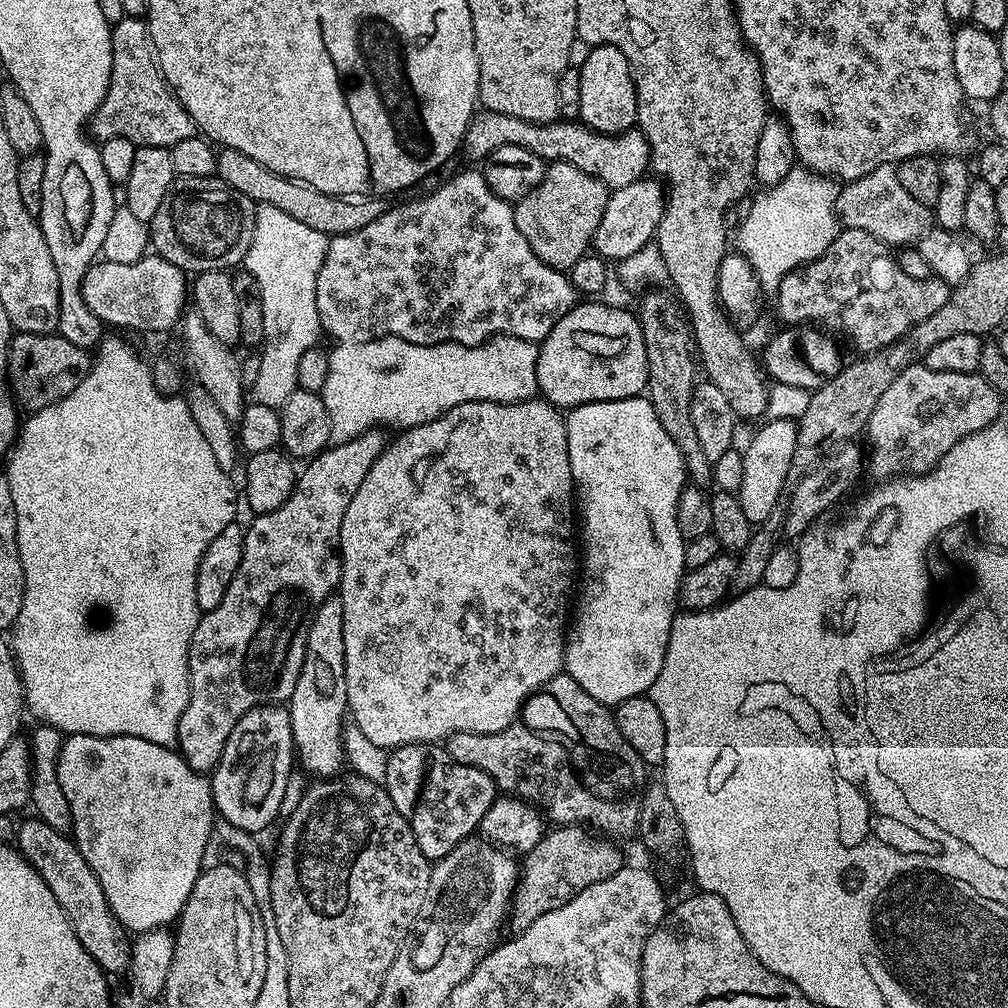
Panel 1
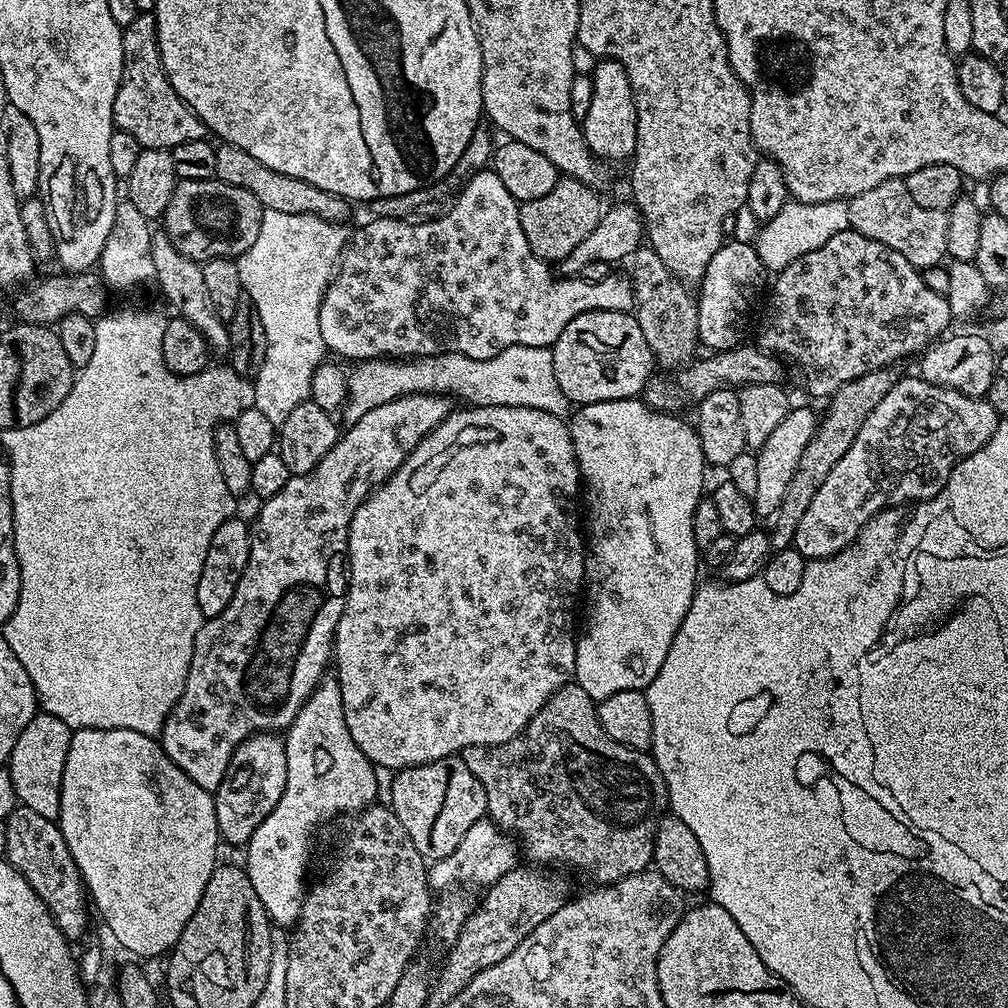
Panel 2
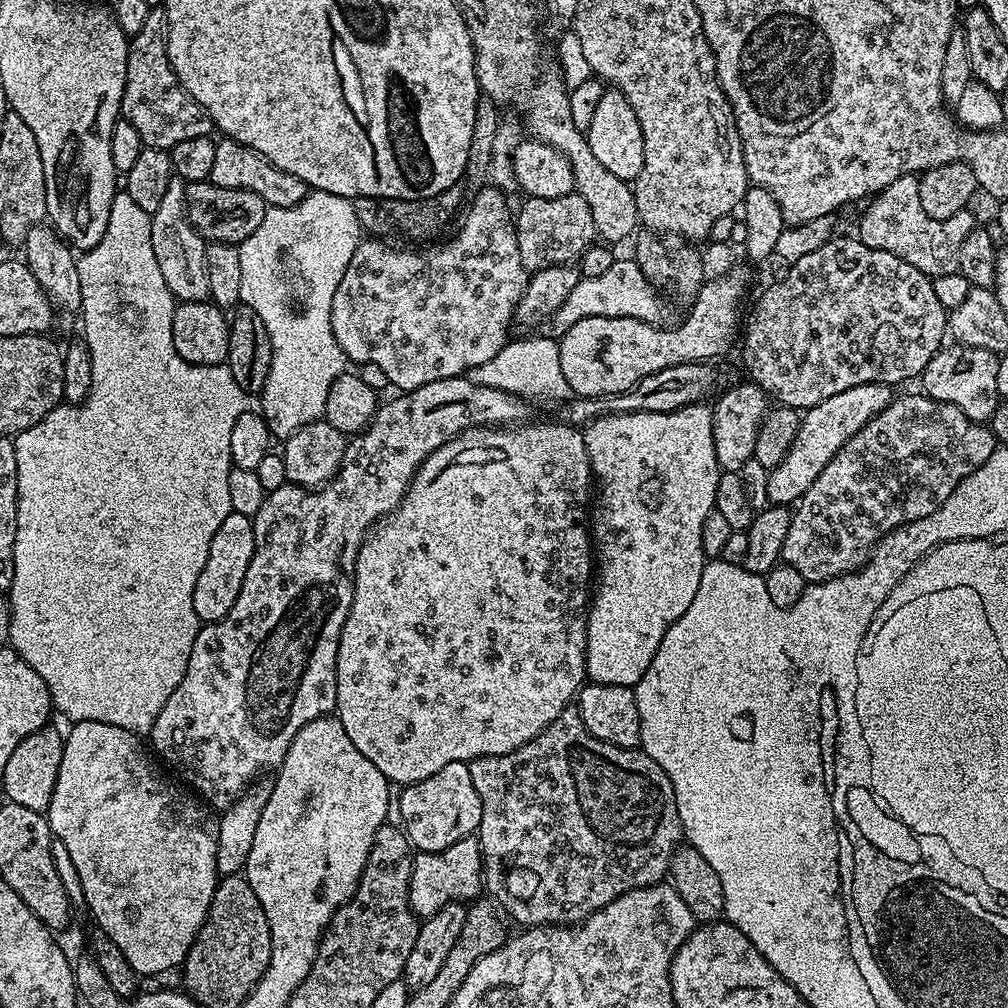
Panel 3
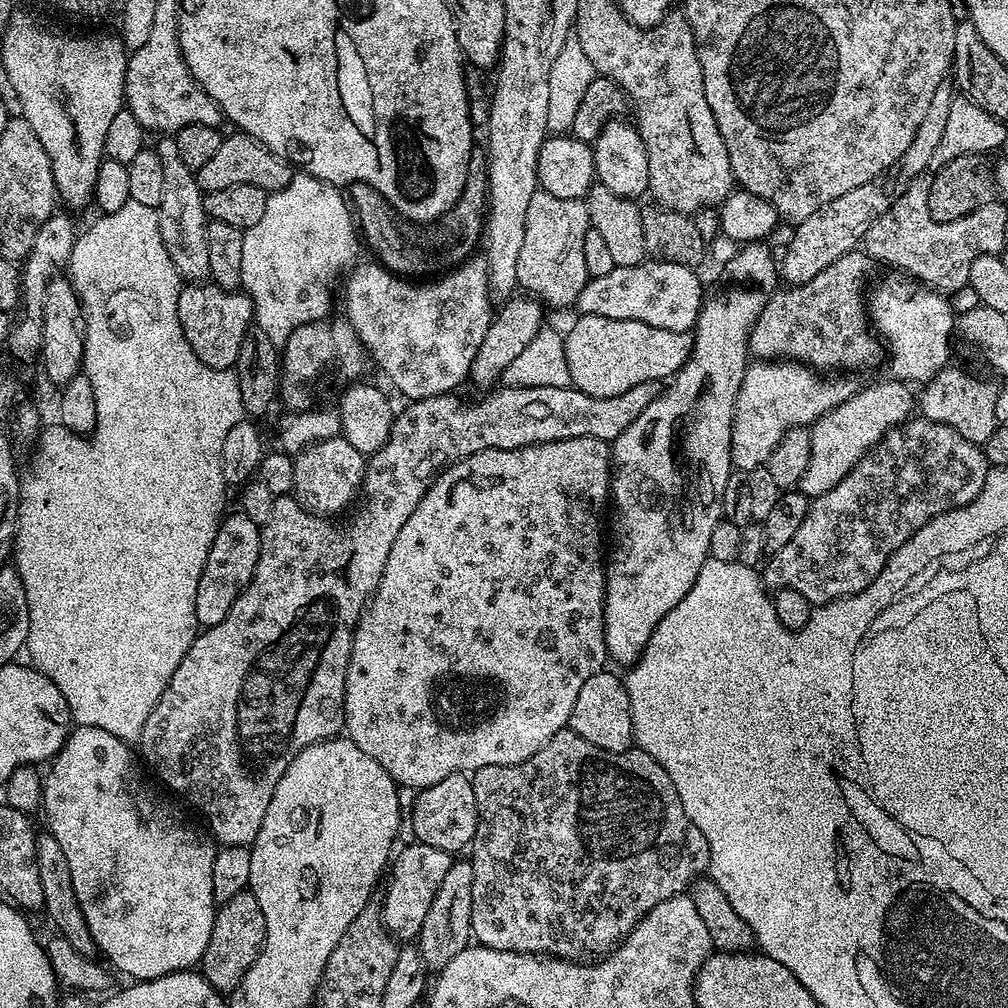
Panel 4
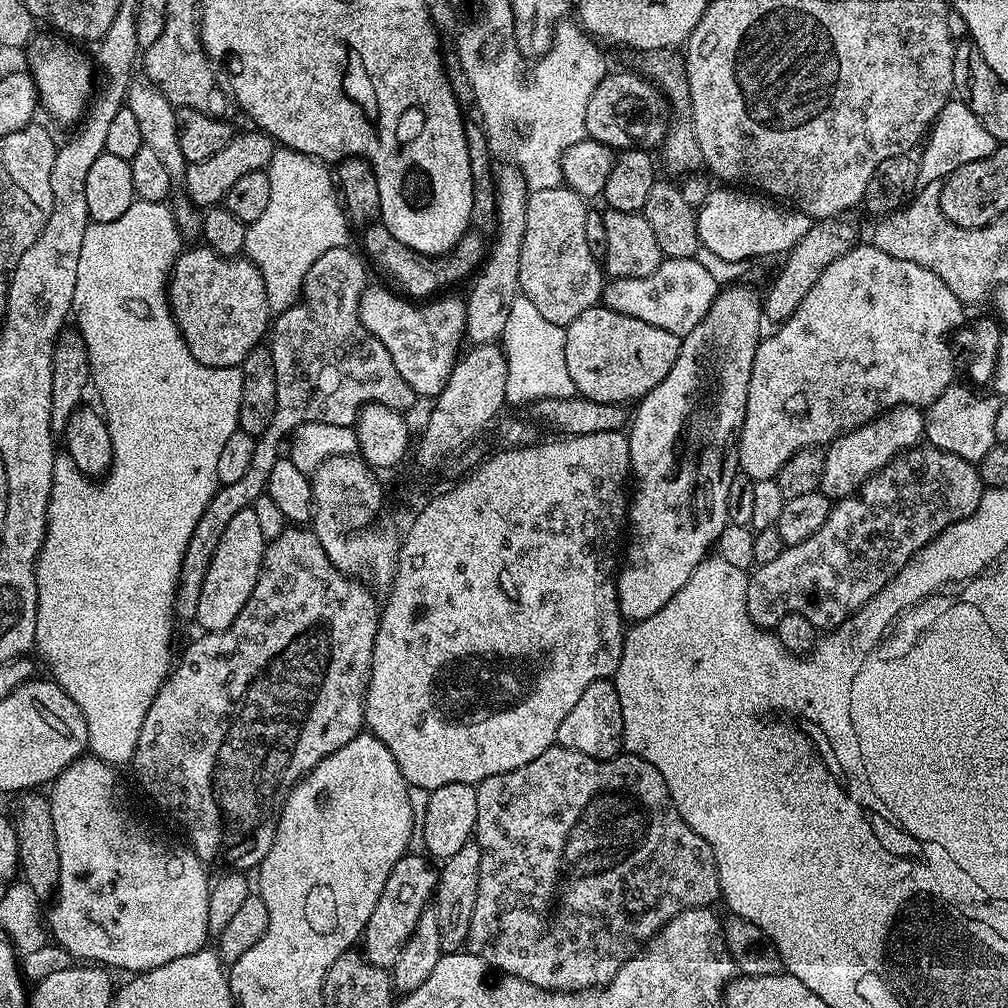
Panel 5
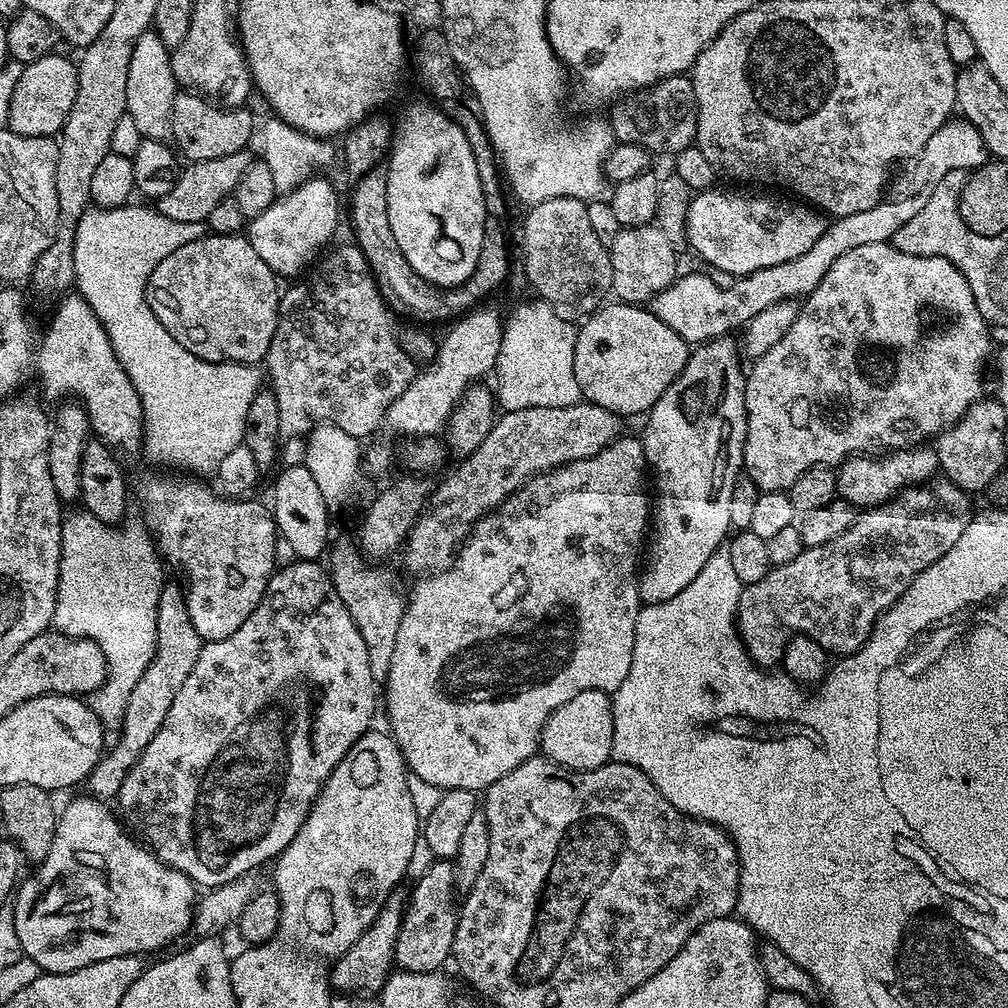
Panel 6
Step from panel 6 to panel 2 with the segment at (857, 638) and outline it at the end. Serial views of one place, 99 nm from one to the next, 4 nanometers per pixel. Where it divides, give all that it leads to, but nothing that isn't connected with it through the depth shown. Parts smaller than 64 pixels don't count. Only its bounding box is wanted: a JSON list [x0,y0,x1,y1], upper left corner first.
[791,374,1001,561]

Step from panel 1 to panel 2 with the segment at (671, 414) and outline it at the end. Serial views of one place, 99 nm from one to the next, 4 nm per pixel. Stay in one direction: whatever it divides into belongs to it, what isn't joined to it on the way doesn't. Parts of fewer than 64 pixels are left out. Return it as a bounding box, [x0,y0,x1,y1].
[631,246,700,370]

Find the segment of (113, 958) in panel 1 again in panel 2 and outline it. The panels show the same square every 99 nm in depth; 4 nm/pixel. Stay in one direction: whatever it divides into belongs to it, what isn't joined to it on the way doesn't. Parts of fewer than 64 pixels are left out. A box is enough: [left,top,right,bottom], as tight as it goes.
[3,806,90,938]

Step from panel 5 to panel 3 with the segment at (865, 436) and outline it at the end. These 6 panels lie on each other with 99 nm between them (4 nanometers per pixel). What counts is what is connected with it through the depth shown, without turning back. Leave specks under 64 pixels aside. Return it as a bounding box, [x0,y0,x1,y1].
[769,382,893,506]

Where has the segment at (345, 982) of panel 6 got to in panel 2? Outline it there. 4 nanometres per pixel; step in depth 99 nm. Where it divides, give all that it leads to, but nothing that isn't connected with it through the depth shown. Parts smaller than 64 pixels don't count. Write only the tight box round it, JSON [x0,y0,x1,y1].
[428,818,518,893]

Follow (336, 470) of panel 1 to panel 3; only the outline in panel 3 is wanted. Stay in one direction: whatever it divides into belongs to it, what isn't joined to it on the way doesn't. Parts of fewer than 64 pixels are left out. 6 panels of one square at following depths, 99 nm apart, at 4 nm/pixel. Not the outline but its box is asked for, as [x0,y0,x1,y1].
[150,375,530,810]

